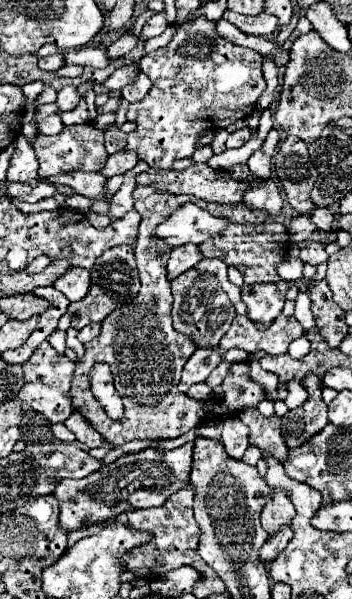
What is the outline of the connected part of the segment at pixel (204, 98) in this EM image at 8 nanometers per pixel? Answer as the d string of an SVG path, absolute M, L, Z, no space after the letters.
M205 16L179 24L175 28L173 40L165 48L159 48L157 52L143 56L139 68L149 76L153 86L143 100L129 104L127 120L135 122L137 128L127 134L127 146L123 150L137 152L139 160L145 160L149 166L157 168L171 168L175 160L193 156L197 140L207 130L217 132L237 120L249 118L255 110L259 96L265 92L265 78L261 70L263 56L255 50L231 44L229 40L221 38L217 34L217 22L211 22Z

